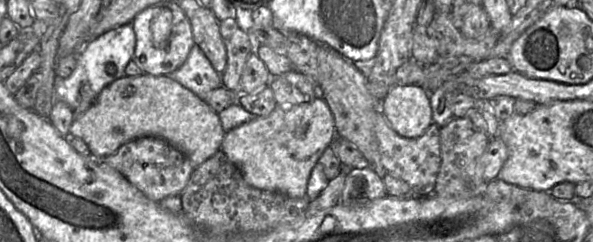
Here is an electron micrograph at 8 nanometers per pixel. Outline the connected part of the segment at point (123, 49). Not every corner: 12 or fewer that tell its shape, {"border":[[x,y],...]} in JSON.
{"border":[[131,23],[77,50],[77,65],[55,80],[55,101],[75,110],[88,84],[95,99],[125,76],[134,55]]}

